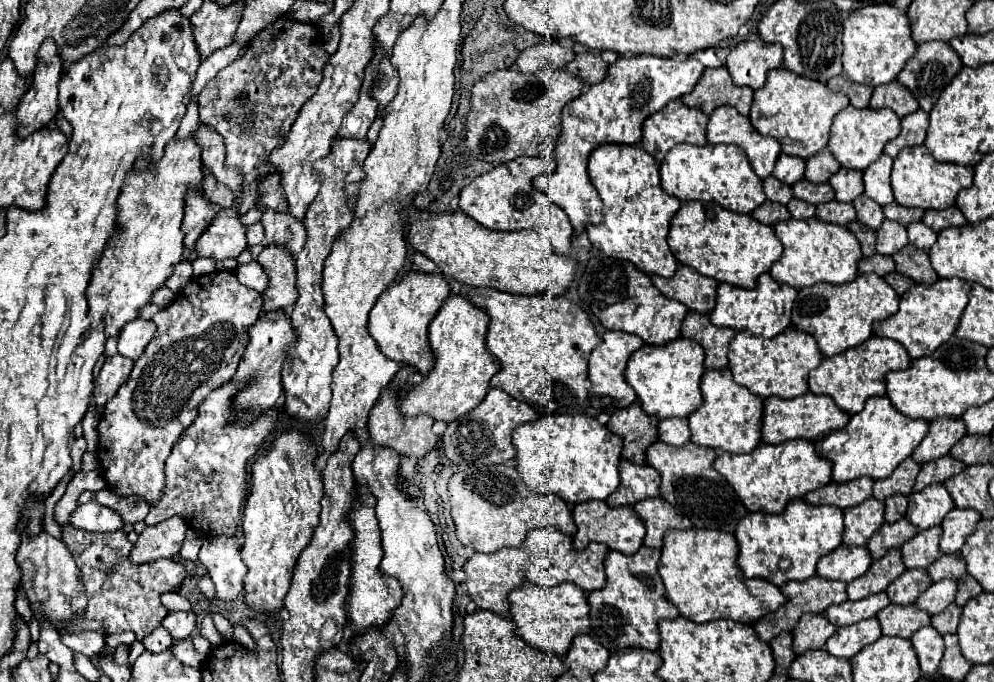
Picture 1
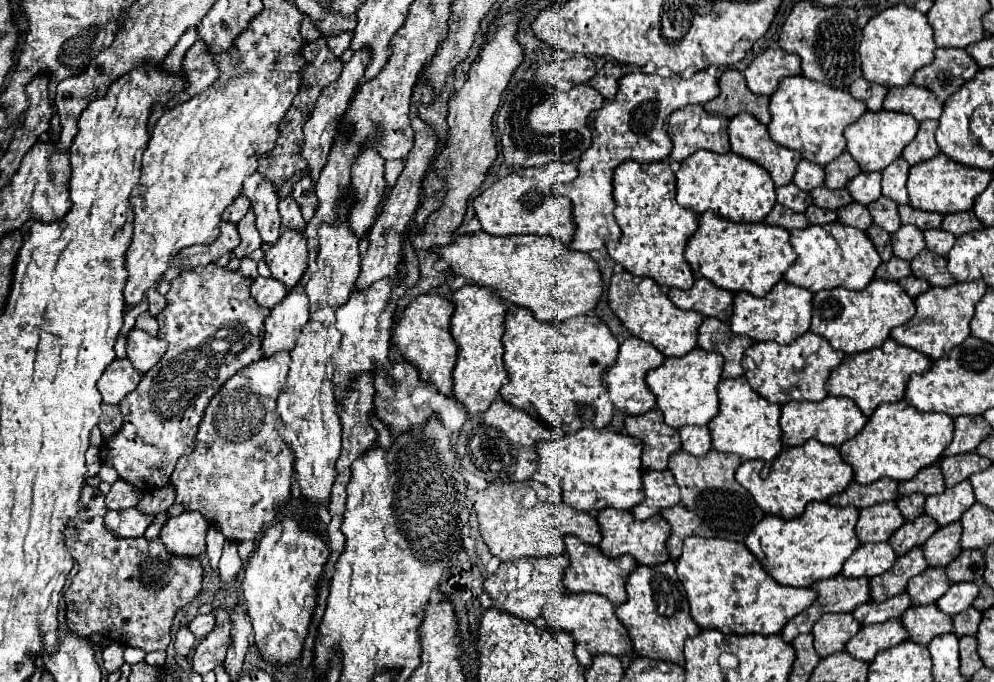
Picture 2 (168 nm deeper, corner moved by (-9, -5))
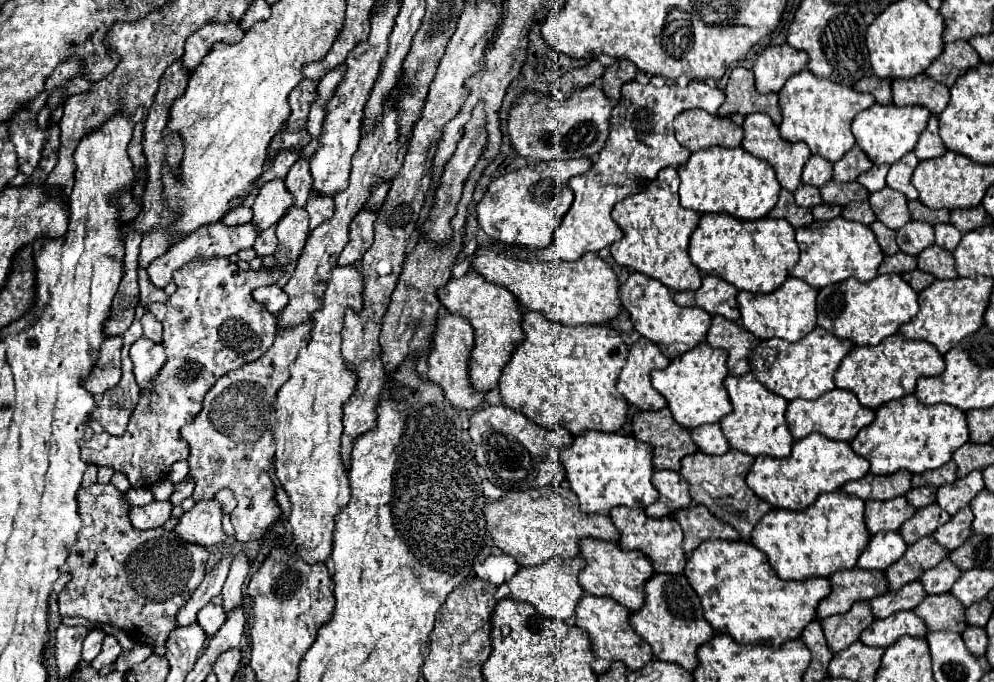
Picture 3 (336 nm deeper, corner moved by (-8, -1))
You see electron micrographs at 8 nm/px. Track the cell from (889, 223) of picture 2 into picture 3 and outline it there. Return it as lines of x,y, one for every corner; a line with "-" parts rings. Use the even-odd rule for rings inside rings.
889,186
873,192
869,196
869,204
871,204
877,220
883,222
891,230
899,230
903,224
907,224
911,220
909,208
907,208
907,198

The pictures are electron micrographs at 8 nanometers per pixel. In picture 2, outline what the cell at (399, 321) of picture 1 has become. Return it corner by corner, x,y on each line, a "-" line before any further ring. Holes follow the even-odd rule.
436,294
418,296
402,312
400,322
394,330
394,346
398,352
420,370
420,380
432,384
440,394
452,398
452,370
458,358
458,344
450,334
450,318
454,314
454,304

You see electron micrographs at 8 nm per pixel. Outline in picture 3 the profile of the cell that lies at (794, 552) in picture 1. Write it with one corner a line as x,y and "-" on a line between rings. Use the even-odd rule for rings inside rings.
843,492
821,494
815,504
803,512
771,510
751,532
751,544
759,548
771,568
783,580
807,580
813,576
831,576
833,572
853,568
859,552
869,542
869,530
863,520
863,500

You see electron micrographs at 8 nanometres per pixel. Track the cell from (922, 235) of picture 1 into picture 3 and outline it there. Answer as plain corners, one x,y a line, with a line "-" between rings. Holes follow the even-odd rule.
937,224
933,228
935,228
935,244
945,250
955,250
963,234
953,224

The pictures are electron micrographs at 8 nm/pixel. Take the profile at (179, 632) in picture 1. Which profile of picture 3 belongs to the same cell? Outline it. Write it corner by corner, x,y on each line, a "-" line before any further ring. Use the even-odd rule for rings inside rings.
207,604
205,608
199,610
199,614
197,614
197,624
205,630
207,636
213,636
213,634
221,628
221,624
225,624
225,618
227,618
227,616
225,616
225,612
223,612
221,606

